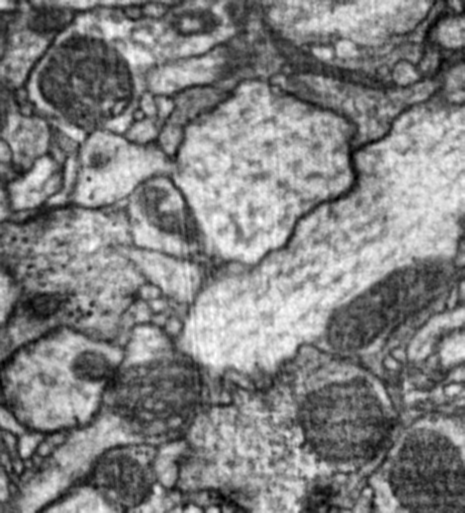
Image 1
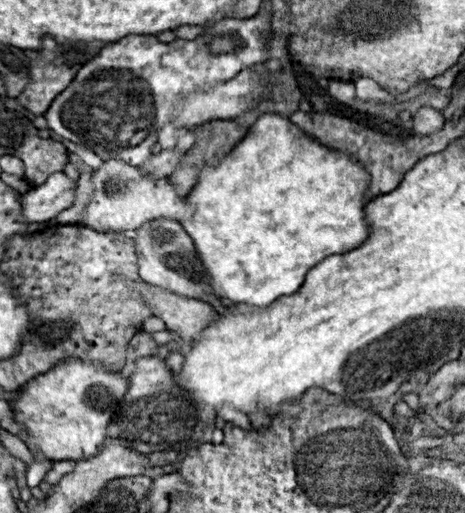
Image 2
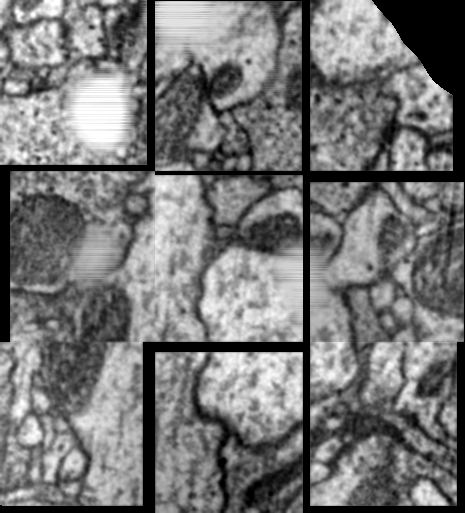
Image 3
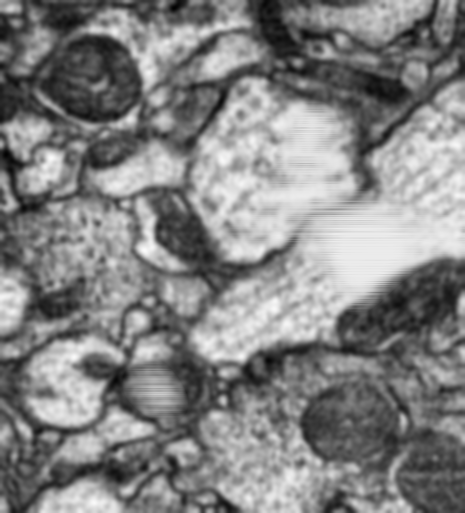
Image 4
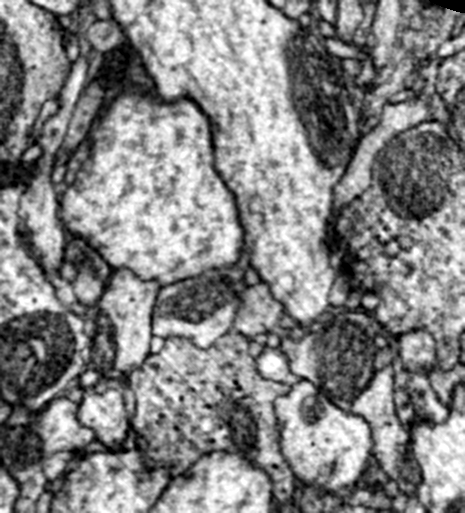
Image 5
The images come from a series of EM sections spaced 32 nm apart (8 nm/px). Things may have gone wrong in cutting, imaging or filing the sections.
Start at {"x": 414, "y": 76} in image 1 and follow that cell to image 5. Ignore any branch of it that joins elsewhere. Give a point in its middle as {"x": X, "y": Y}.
{"x": 104, "y": 35}

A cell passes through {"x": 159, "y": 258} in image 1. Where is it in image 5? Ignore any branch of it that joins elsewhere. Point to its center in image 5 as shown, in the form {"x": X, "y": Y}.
{"x": 260, "y": 312}

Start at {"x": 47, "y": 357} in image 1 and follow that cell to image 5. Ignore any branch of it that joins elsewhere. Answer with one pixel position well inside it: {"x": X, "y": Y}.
{"x": 326, "y": 445}

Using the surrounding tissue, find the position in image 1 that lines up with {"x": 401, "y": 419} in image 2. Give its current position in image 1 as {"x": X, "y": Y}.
{"x": 392, "y": 374}

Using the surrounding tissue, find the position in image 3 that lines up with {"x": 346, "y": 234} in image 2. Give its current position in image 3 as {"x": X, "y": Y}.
{"x": 215, "y": 388}

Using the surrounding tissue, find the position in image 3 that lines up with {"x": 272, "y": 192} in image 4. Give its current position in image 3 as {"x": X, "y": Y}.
{"x": 250, "y": 332}

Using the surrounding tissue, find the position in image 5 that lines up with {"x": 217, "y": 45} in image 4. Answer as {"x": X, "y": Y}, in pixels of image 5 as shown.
{"x": 27, "y": 231}

